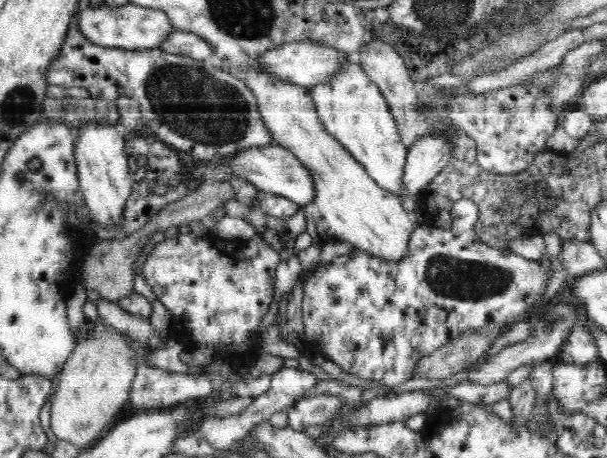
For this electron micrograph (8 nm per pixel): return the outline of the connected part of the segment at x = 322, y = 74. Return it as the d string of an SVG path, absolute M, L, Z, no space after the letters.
M299 42L279 45L275 49L265 51L260 57L261 72L266 73L270 77L276 77L277 80L301 85L301 88L307 88L313 84L320 84L321 81L327 81L337 69L340 69L341 63L349 55L345 51L337 50L337 47Z

